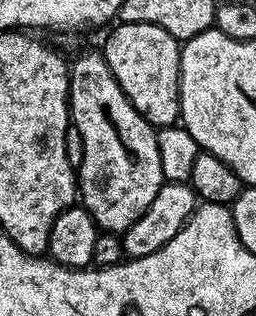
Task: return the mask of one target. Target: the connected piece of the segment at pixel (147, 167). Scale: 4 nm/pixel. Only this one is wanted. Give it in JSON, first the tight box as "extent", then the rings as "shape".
{"extent":[69,52,164,235],"shape":[[[101,52],[86,53],[76,58],[69,70],[70,120],[79,129],[83,140],[83,161],[76,169],[76,193],[82,208],[90,212],[99,230],[121,235],[136,223],[136,219],[140,219],[140,215],[144,215],[144,211],[148,211],[148,203],[156,199],[156,191],[160,191],[164,183],[158,135],[155,126],[146,122],[140,111],[132,107]]]}

